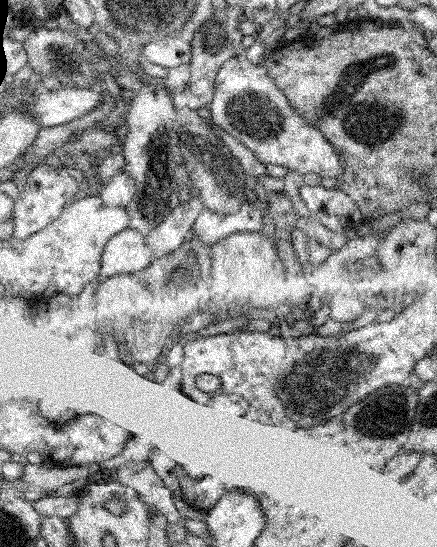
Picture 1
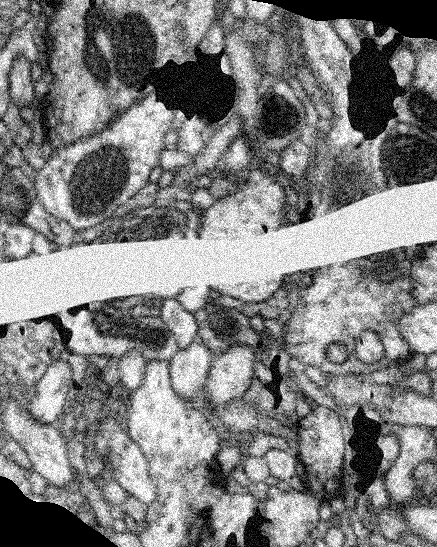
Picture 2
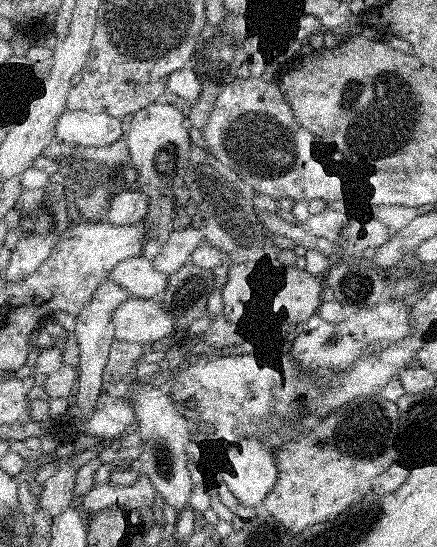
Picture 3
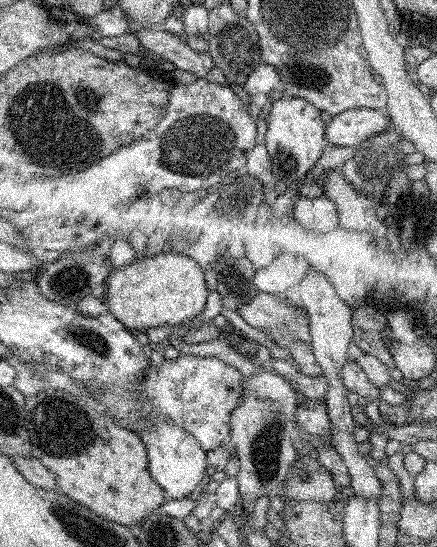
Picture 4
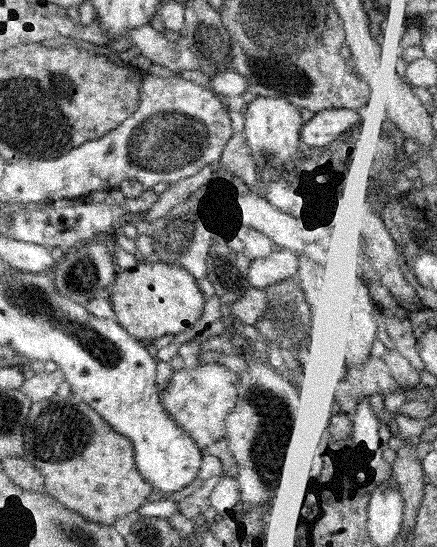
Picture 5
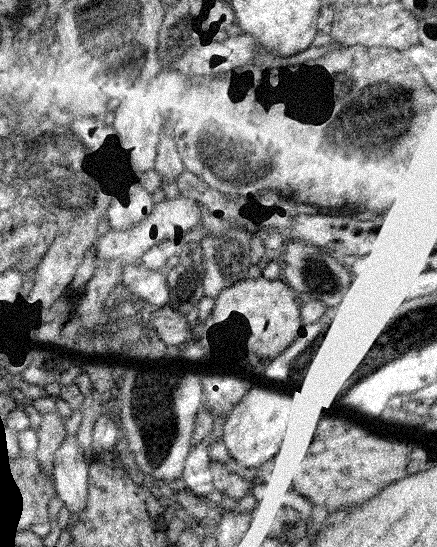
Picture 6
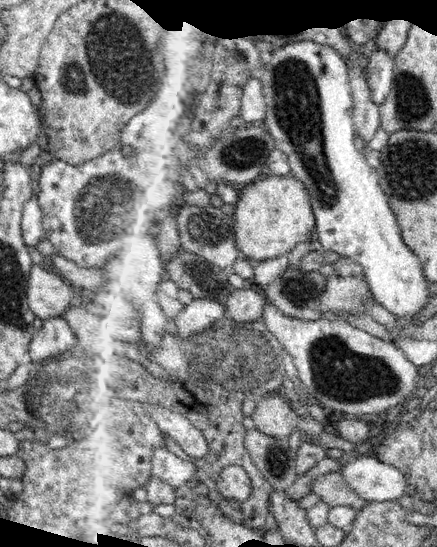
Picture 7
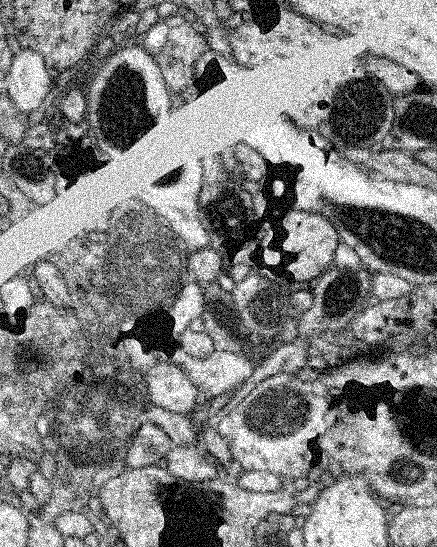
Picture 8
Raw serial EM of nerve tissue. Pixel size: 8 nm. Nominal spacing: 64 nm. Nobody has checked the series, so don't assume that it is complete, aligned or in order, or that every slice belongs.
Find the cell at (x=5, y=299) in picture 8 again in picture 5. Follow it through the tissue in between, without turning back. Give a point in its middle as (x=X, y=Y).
(x=429, y=271)

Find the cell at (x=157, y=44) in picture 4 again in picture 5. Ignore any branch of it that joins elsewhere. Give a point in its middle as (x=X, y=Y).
(x=148, y=42)

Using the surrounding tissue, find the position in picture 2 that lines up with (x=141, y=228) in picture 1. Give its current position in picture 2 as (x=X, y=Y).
(x=171, y=356)

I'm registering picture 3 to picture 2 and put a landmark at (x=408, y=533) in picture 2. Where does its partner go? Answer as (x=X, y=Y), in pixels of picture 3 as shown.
(x=50, y=533)

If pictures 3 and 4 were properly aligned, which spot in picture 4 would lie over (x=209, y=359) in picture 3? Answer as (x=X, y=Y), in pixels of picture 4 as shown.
(x=216, y=353)

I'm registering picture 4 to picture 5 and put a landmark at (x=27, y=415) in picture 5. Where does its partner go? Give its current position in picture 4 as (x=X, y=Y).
(x=24, y=408)

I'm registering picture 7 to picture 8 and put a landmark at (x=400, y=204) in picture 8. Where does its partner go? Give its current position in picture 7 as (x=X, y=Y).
(x=330, y=109)

